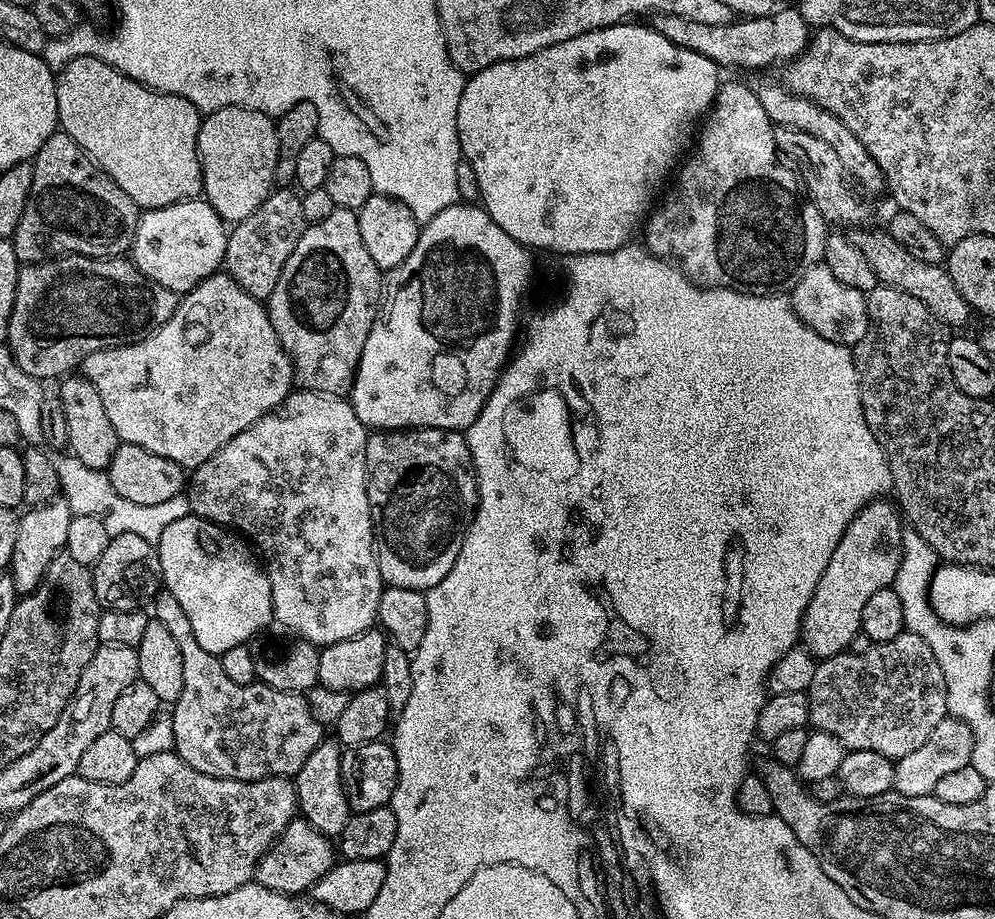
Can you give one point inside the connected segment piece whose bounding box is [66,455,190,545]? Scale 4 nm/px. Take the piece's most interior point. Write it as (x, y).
(89, 493)

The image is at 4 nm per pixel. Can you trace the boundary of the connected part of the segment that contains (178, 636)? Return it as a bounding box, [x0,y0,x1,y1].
[154,590,326,780]

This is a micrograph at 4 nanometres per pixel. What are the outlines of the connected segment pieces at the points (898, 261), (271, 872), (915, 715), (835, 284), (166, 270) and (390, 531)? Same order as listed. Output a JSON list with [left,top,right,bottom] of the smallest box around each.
[[854,230,973,329],[255,818,338,894],[807,630,948,762],[790,264,868,346],[130,198,228,294],[366,428,478,593]]

